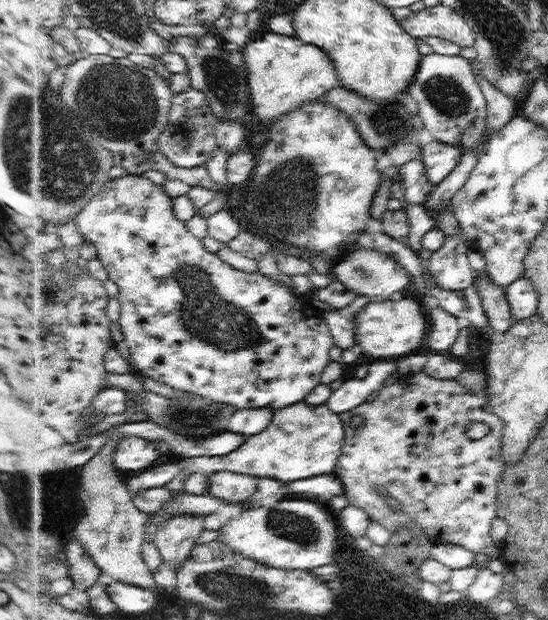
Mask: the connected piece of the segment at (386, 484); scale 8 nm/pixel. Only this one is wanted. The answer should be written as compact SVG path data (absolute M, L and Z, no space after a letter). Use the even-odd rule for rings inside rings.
M421 371L417 374L406 374L402 376L398 382L386 386L377 396L365 401L362 405L356 407L356 409L341 414L341 418L347 427L347 442L335 473L344 480L346 486L345 495L351 504L368 510L374 522L377 521L385 525L394 533L407 526L411 526L411 524L418 524L429 535L433 543L462 545L464 548L475 553L488 554L494 557L494 559L501 559L503 549L500 549L492 541L492 537L490 537L490 525L492 525L492 521L496 517L496 509L500 509L500 507L496 507L496 495L500 495L500 489L496 489L496 485L500 485L498 479L503 474L502 471L505 471L501 451L505 423L493 410L486 392L475 394L468 387L460 385L456 379L440 379L430 375L428 372ZM473 424L485 426L488 429L487 434L480 439L474 439L469 434L469 429Z

